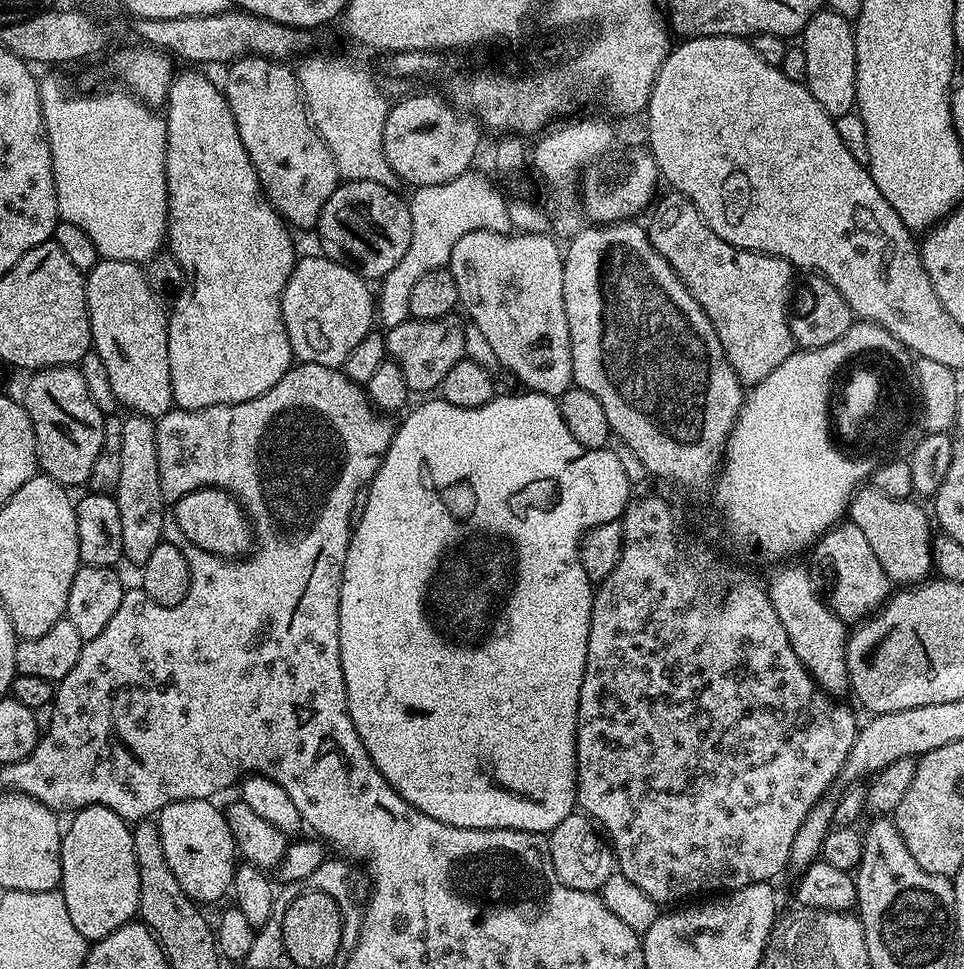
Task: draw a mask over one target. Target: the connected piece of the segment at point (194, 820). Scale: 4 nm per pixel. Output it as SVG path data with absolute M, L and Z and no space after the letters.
M211 799L179 800L167 804L158 813L166 862L170 862L174 878L178 878L178 886L182 886L188 897L201 905L212 904L222 899L227 892L229 895L238 867L238 853L228 817L212 804L215 803Z

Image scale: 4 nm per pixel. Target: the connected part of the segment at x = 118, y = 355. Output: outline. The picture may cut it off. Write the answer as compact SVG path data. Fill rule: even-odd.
M97 260L86 274L86 302L92 331L92 346L106 366L110 377L110 390L114 390L117 405L128 407L129 413L137 416L159 418L171 412L172 383L170 382L170 350L168 349L168 312L159 304L144 277L144 268L125 260Z

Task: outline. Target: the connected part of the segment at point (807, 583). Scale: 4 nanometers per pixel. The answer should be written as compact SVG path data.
M792 562L777 563L780 565L768 576L766 591L770 602L786 629L790 646L794 646L794 654L798 654L802 666L806 666L816 686L833 698L843 697L840 695L847 693L850 688L846 662L849 629L845 621L834 615L827 599L812 583L812 575L808 573L807 567L803 563L788 563Z

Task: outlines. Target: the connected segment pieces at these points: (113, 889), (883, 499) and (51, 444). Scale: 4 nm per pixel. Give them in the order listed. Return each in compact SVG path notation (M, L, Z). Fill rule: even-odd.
M92 804L89 808L79 809L72 821L67 821L60 837L60 861L62 878L59 892L64 895L66 911L70 913L70 922L82 938L95 942L114 934L123 924L133 923L140 910L140 883L138 882L138 862L134 858L134 838L129 821L122 819L114 810L101 804Z
M861 486L848 502L847 519L862 530L878 562L882 562L882 570L886 570L889 581L896 586L915 586L929 579L933 571L931 538L934 528L929 513L927 516L914 501L912 498L890 498L890 494L882 490Z
M63 364L57 368L38 368L29 376L32 377L24 388L22 403L34 426L39 471L65 486L87 485L90 470L94 470L94 462L102 450L105 413L100 412L98 406L94 406L94 398L90 398L90 390L86 390L86 378L82 378L79 367Z

